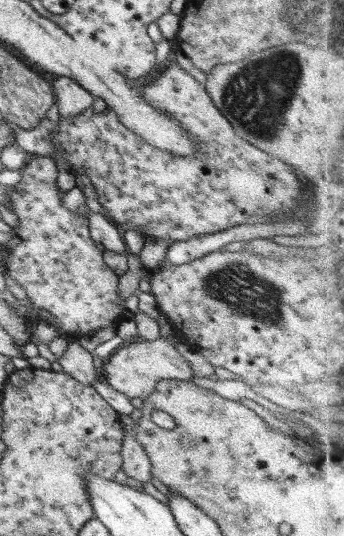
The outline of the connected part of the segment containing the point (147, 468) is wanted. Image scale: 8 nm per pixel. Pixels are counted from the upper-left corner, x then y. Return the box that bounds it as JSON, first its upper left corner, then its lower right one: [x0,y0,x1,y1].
[122,432,151,484]

